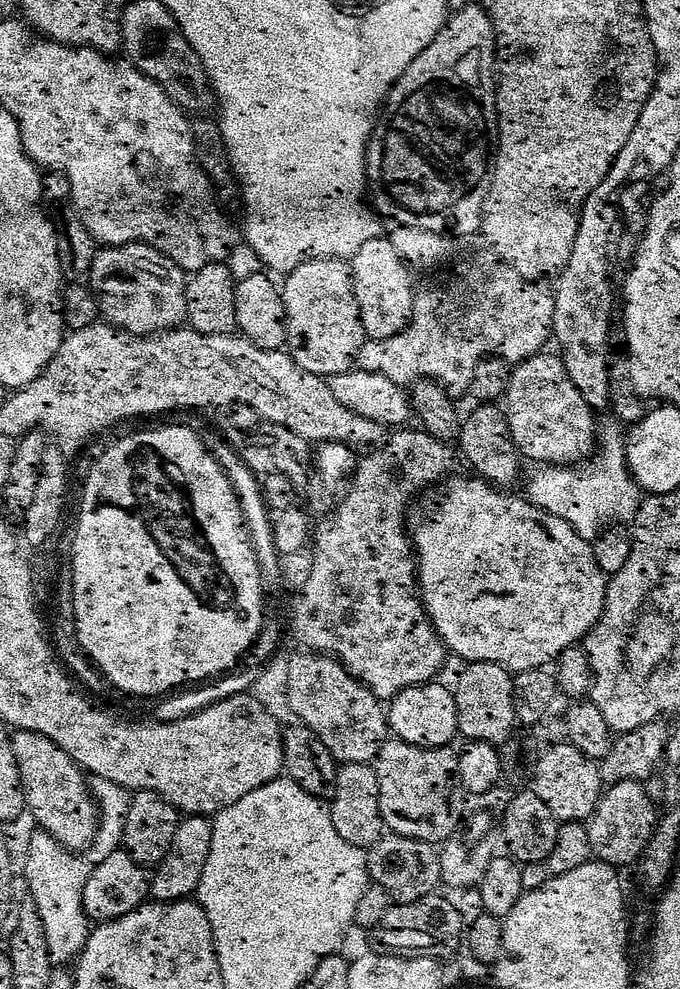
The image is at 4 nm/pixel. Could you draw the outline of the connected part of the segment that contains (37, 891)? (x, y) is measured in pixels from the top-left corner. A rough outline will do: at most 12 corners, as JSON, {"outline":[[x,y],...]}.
{"outline":[[36,830],[22,868],[54,962],[79,957],[90,864]]}

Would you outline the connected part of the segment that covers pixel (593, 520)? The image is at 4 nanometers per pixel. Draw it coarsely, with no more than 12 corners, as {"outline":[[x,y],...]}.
{"outline":[[603,425],[598,455],[540,466],[527,499],[592,542],[612,516],[636,515],[642,492],[625,437]]}

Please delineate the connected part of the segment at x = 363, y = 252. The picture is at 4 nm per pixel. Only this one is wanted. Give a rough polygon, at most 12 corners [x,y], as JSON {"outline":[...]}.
{"outline":[[383,235],[350,258],[364,334],[385,340],[412,316],[410,268]]}

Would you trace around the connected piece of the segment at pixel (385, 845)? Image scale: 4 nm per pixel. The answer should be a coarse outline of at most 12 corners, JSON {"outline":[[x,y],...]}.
{"outline":[[385,834],[366,849],[368,879],[397,904],[441,883],[431,840]]}

